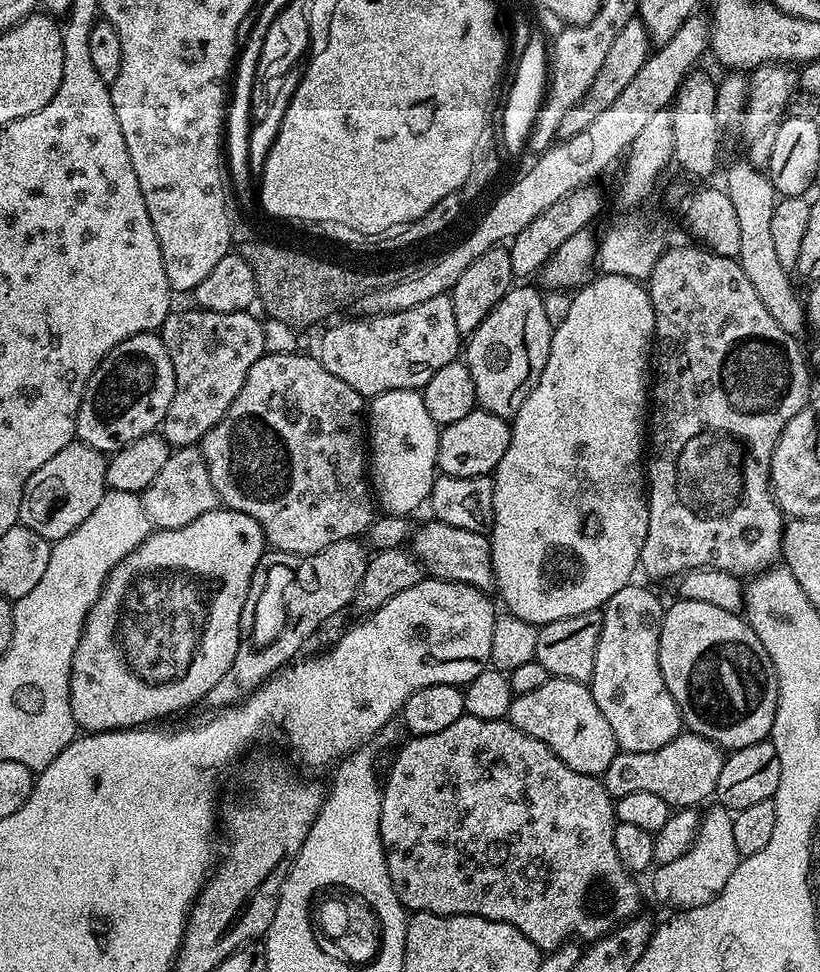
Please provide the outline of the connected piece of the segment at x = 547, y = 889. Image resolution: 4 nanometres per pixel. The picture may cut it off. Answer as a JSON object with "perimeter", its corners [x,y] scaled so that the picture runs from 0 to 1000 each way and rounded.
{"perimeter":[[[563,736],[559,739],[559,743],[544,747],[544,751],[534,751],[534,755],[520,755],[518,757],[502,757],[488,770],[488,775],[483,778],[483,783],[478,786],[478,791],[473,794],[473,802],[466,807],[466,837],[463,838],[463,861],[468,867],[468,878],[471,879],[471,891],[476,895],[476,907],[480,912],[480,916],[485,920],[485,924],[493,930],[494,935],[499,939],[505,938],[528,938],[535,942],[587,942],[594,947],[606,947],[607,949],[617,949],[622,953],[627,953],[637,961],[641,961],[641,965],[646,965],[646,969],[651,969],[651,973],[659,976],[660,980],[667,981],[677,979],[685,972],[698,969],[721,969],[732,967],[735,963],[741,963],[749,955],[755,955],[757,951],[765,950],[777,941],[776,938],[780,934],[780,914],[776,910],[777,902],[763,895],[763,891],[759,891],[759,883],[754,883],[754,874],[749,874],[749,854],[752,850],[751,829],[749,820],[737,812],[735,801],[721,798],[720,796],[710,796],[705,792],[698,792],[695,788],[690,788],[690,784],[685,784],[685,780],[680,780],[680,776],[676,776],[676,772],[671,772],[671,767],[666,767],[666,763],[656,763],[656,759],[646,759],[646,755],[641,755],[637,751],[632,751],[618,740],[594,741],[593,739],[578,739],[573,736]]]}

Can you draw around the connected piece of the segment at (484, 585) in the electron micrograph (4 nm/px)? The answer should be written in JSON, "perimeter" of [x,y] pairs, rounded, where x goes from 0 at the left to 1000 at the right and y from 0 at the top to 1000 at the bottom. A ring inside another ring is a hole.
{"perimeter":[[[527,533],[523,539],[506,544],[500,556],[501,568],[512,575],[517,587],[533,597],[548,597],[560,601],[572,601],[587,607],[595,607],[604,602],[602,582],[600,581],[600,558],[591,548],[578,545],[559,545]]]}

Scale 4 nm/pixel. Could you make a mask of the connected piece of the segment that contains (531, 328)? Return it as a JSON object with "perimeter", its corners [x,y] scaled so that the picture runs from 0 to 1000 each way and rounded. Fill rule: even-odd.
{"perimeter":[[[626,294],[622,299],[588,327],[588,331],[570,347],[563,366],[578,389],[580,415],[589,423],[623,433],[637,422],[637,414],[651,401],[666,368],[676,333],[666,327],[666,315],[660,297]]]}

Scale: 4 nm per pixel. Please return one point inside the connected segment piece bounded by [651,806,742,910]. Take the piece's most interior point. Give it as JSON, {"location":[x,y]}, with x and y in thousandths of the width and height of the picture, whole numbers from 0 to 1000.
{"location":[851,901]}

